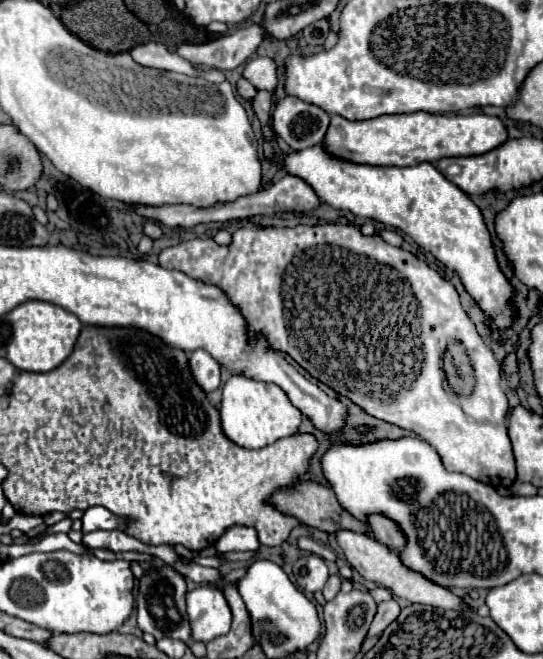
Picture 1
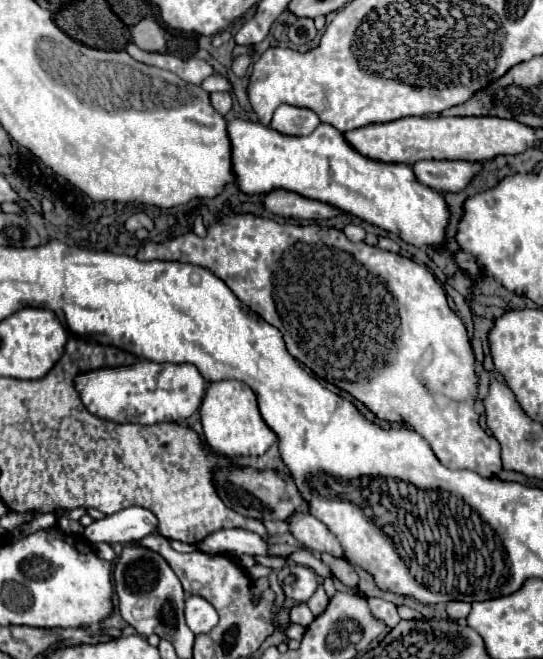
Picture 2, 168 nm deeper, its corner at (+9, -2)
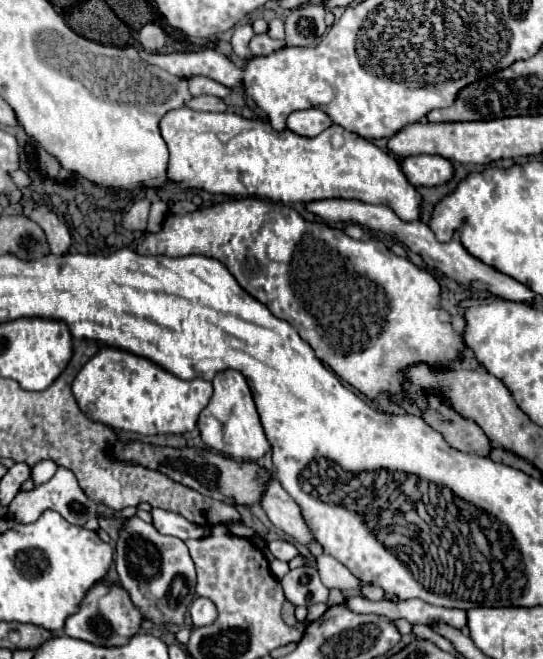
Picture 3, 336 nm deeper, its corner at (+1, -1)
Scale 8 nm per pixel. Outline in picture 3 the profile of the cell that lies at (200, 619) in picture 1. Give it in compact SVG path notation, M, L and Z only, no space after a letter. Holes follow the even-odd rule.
M197 597L189 609L191 613L191 621L193 627L203 627L203 625L211 625L217 619L217 607L211 599L205 597Z

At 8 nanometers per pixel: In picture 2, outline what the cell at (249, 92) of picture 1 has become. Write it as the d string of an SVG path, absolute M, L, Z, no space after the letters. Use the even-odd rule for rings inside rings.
M215 92L209 96L211 98L211 106L219 112L219 114L227 114L231 110L231 96L227 92Z

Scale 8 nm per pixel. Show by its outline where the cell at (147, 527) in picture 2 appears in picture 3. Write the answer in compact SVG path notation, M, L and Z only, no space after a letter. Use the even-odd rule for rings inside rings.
M151 509L151 519L155 529L161 535L173 535L179 539L201 539L209 533L207 527L195 527L193 523L187 523L187 519L183 519L181 515L175 515L171 511L165 509Z

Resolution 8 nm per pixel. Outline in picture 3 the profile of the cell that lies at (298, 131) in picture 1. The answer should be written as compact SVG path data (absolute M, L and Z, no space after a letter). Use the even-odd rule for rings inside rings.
M305 109L305 111L293 111L287 117L287 129L291 129L297 135L303 137L315 137L321 131L325 131L333 121L329 115L325 115L321 109Z

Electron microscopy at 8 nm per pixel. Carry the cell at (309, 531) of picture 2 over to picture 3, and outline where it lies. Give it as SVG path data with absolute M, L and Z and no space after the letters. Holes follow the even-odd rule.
M277 479L269 481L269 489L261 499L261 507L275 527L293 537L295 543L309 549L313 555L323 555L323 547L315 541L311 527L307 525L301 507L291 499L291 495L279 485Z

